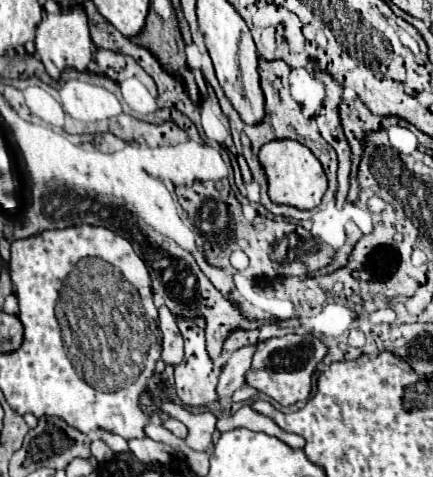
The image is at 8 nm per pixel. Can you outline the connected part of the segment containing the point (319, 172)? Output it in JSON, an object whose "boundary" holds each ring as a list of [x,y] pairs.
{"boundary":[[[272,140],[258,152],[258,160],[268,180],[268,196],[274,204],[288,204],[298,210],[312,210],[322,202],[328,188],[326,174],[316,156],[296,140]]]}

